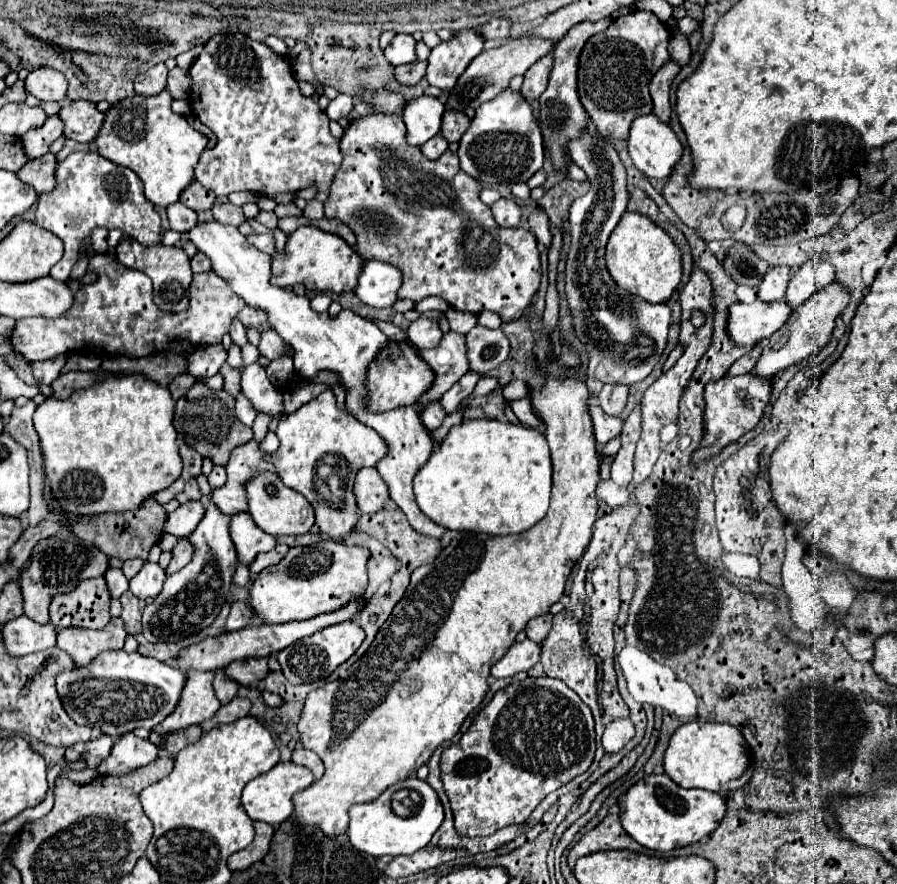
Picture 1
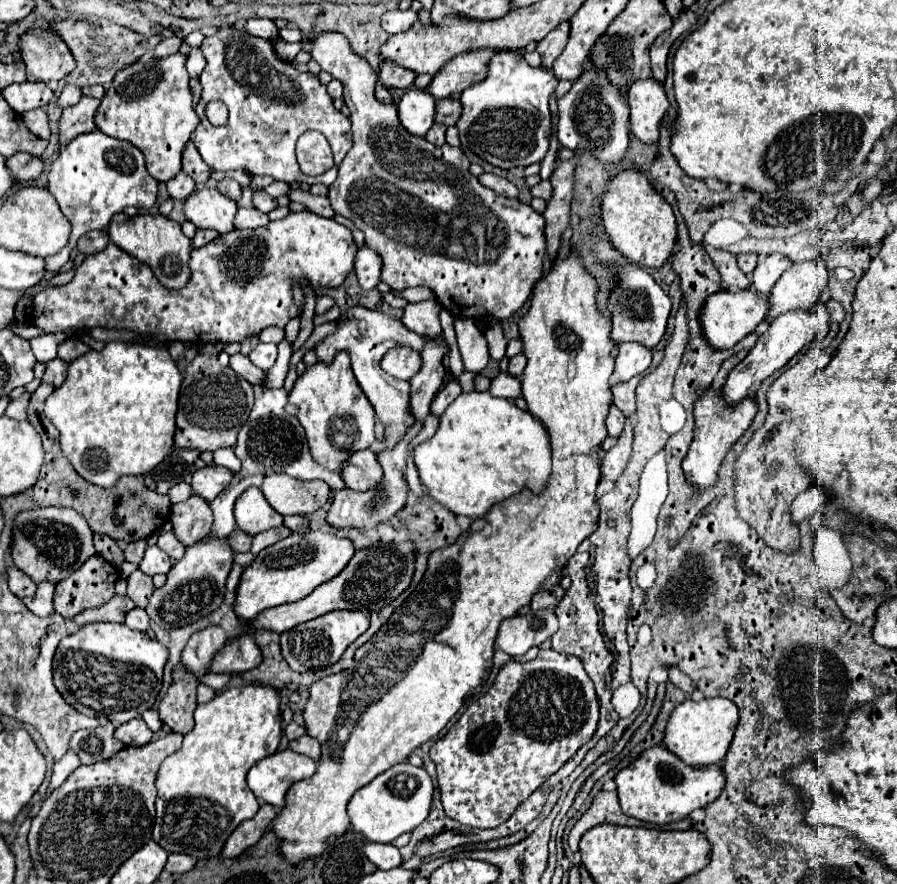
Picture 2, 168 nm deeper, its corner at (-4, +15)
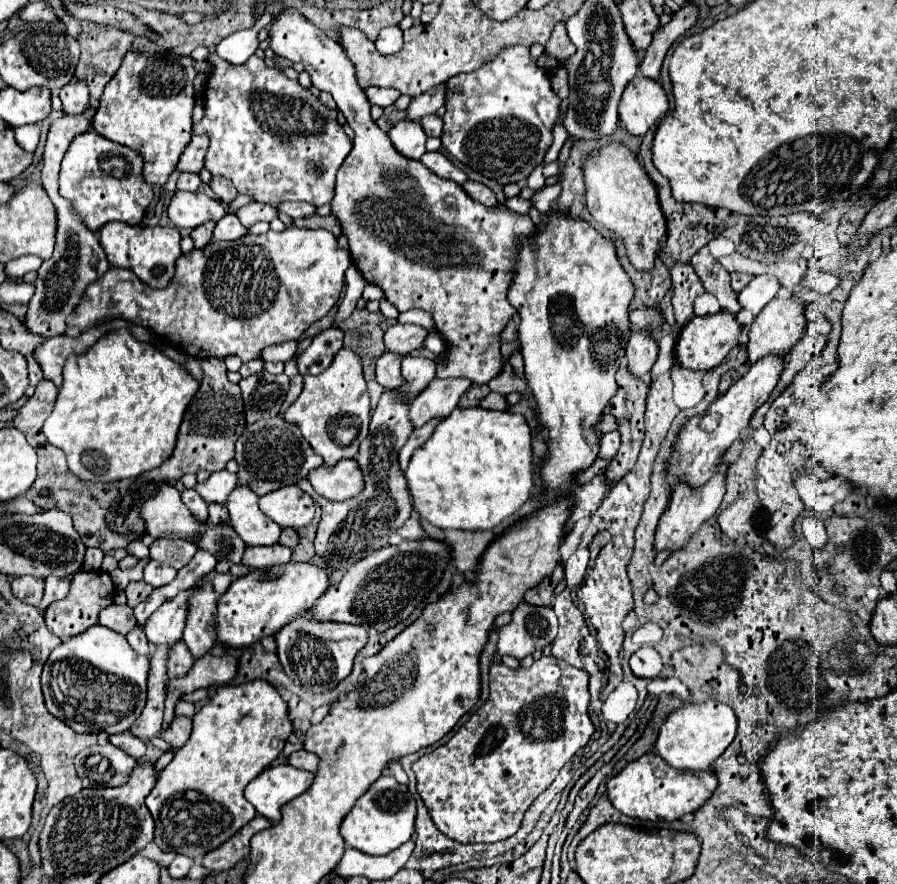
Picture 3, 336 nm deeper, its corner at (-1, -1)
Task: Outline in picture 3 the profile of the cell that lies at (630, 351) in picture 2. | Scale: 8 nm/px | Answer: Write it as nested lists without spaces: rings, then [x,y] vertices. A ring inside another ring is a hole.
[[[638,330],[630,336],[626,346],[626,362],[634,374],[644,376],[656,362],[660,346],[656,338],[648,330]]]

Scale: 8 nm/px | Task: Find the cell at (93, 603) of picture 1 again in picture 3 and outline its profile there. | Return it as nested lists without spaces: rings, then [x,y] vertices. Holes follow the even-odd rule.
[[[102,570],[98,572],[78,572],[70,584],[70,592],[66,598],[52,602],[46,610],[44,610],[44,620],[46,626],[52,634],[56,634],[60,640],[72,638],[76,634],[82,634],[84,630],[88,630],[90,626],[98,624],[98,614],[102,608],[110,606],[114,602],[114,584],[110,580],[110,576]]]

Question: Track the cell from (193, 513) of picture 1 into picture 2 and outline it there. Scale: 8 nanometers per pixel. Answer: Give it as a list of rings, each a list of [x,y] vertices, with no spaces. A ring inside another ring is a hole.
[[[221,466],[201,468],[193,474],[191,492],[195,496],[201,496],[205,502],[211,502],[225,488],[225,484],[229,484],[231,478],[233,474],[227,468],[221,468]]]

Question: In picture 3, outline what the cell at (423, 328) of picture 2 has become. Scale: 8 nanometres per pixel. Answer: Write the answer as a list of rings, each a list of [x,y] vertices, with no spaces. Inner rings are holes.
[[[394,324],[384,332],[384,344],[388,352],[404,356],[414,348],[422,348],[426,334],[428,332],[416,324]]]

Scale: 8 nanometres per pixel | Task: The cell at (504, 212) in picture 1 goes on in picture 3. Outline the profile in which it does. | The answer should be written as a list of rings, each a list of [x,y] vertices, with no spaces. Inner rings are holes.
[[[466,180],[466,182],[462,184],[462,188],[464,188],[464,192],[466,192],[472,200],[476,200],[476,202],[480,202],[480,204],[484,204],[484,206],[496,206],[496,204],[498,204],[496,194],[494,194],[488,186],[484,186],[482,182]]]

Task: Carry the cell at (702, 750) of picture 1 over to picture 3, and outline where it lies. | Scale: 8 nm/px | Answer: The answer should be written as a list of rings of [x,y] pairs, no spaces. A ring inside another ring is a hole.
[[[706,700],[700,704],[690,702],[668,714],[668,718],[664,720],[664,724],[658,732],[654,750],[658,756],[662,756],[674,768],[708,770],[714,764],[714,760],[734,740],[736,726],[738,726],[738,718],[728,704],[722,704],[718,700]]]

